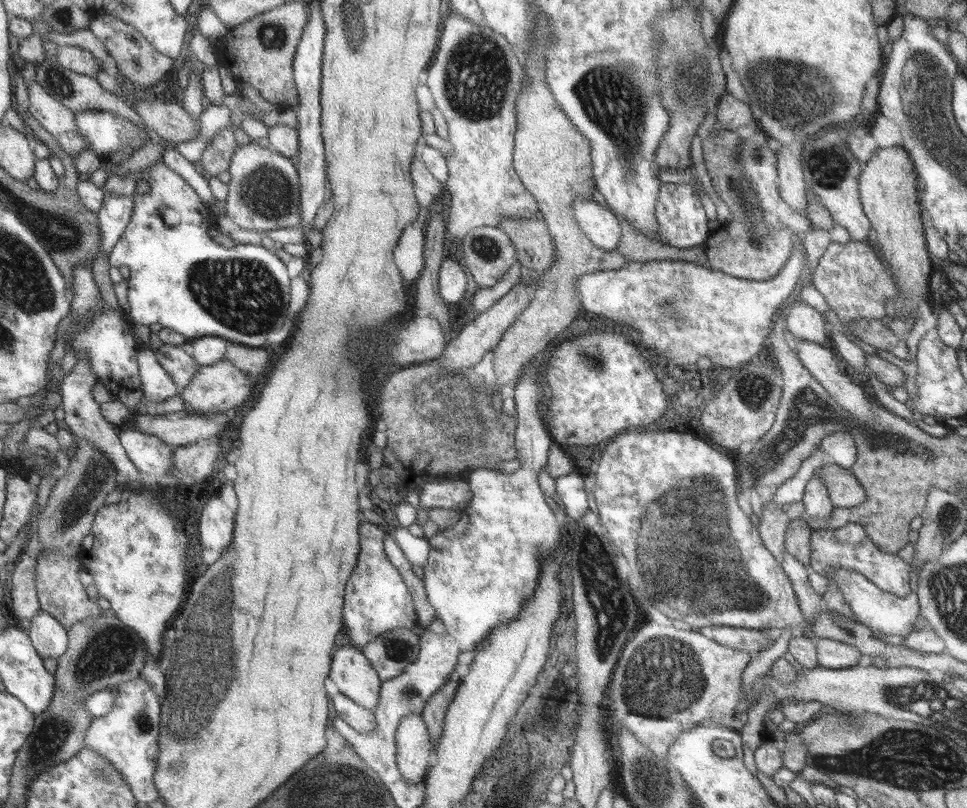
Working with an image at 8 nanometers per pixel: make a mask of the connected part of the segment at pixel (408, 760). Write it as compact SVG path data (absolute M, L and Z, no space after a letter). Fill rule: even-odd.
M422 713L404 716L395 732L395 745L395 755L398 757L404 782L408 784L424 782L433 742Z

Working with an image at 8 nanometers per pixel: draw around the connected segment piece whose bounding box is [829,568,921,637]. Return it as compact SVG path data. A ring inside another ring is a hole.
M831 568L830 578L834 580L836 586L842 591L848 606L857 616L858 621L866 624L873 632L879 632L882 635L906 636L914 631L914 624L921 614L918 608L918 597L914 592L906 597L899 597L890 594L875 586L870 580L866 579L863 574L846 570L845 568Z

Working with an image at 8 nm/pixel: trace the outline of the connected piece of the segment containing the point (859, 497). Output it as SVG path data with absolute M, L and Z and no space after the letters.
M834 462L826 463L815 470L828 489L832 504L841 509L849 509L862 504L866 500L865 488L850 472Z

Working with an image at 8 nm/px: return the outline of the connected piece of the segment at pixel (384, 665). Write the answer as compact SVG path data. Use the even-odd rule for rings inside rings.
M395 628L372 639L362 651L382 680L392 680L419 655L420 633L420 630Z

